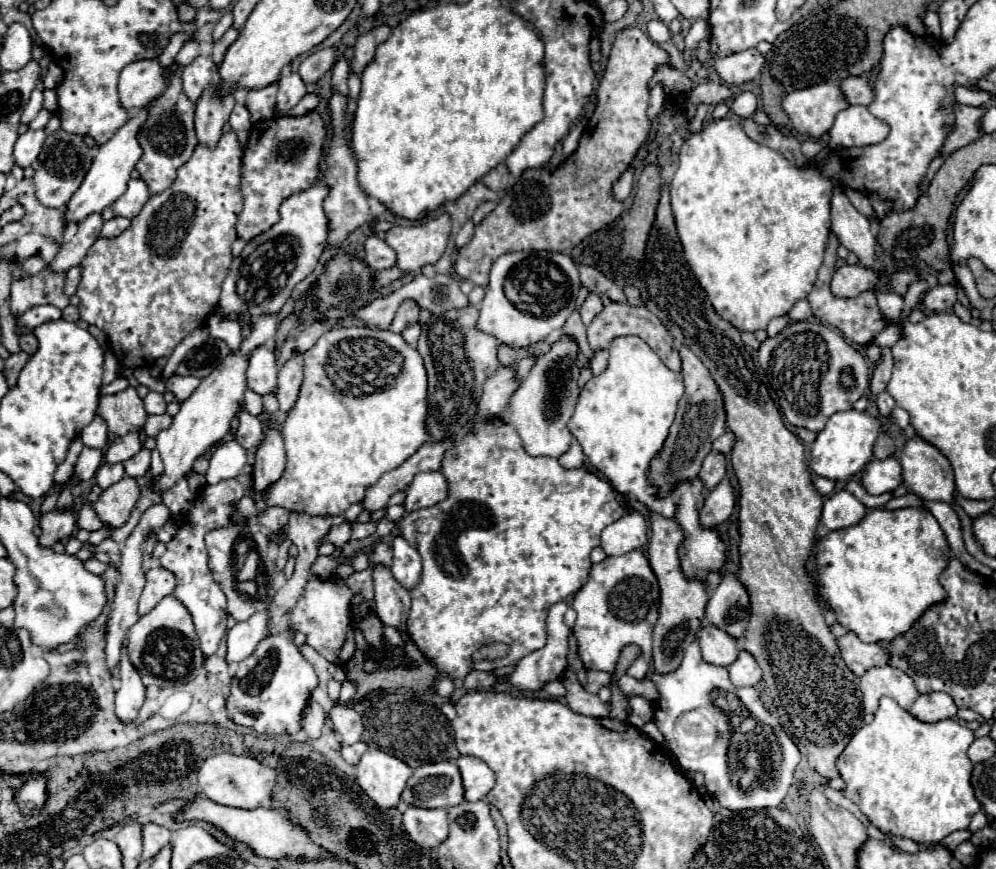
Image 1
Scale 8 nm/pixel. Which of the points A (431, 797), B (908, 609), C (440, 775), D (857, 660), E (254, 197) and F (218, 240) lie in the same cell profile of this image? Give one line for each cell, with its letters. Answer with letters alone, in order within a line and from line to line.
A C
B
D
E
F

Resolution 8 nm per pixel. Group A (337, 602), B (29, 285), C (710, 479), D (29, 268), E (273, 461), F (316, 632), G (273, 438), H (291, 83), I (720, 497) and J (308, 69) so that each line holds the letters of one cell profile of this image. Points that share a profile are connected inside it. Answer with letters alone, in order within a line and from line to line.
A F
B
C
D
E G
H
I
J

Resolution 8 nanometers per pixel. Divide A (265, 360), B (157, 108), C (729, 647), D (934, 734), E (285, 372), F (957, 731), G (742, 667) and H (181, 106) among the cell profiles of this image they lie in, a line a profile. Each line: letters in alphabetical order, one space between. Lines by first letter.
A
B H
C
D F
E
G

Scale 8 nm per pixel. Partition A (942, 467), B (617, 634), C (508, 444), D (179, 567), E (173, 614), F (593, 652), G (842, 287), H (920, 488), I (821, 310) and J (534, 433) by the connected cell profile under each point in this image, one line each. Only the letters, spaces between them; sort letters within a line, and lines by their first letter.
A H
B F
C
D
E
G
I
J

